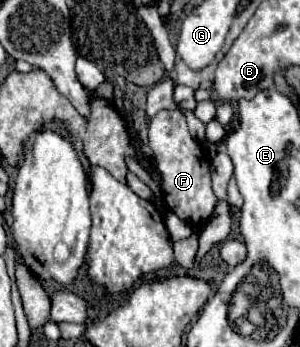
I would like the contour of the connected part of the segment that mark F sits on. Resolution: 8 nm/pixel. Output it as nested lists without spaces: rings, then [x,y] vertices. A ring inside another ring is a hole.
[[[161,110],[149,124],[149,148],[153,150],[153,162],[155,162],[155,168],[161,176],[161,190],[165,194],[165,202],[167,206],[187,224],[193,224],[193,226],[203,226],[211,214],[213,214],[213,208],[215,208],[215,194],[211,190],[211,164],[209,160],[205,158],[205,154],[201,152],[201,146],[191,138],[189,134],[189,128],[187,128],[187,120],[185,120],[185,114],[181,110]]]

